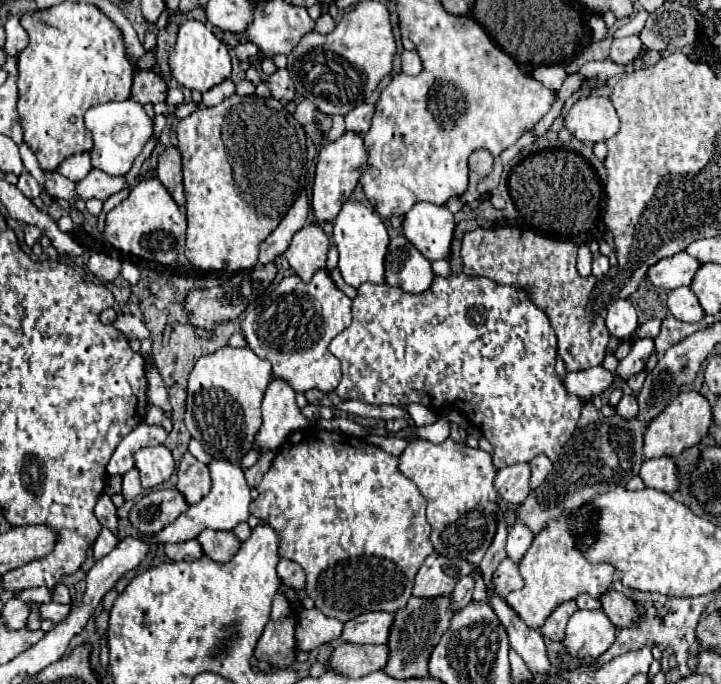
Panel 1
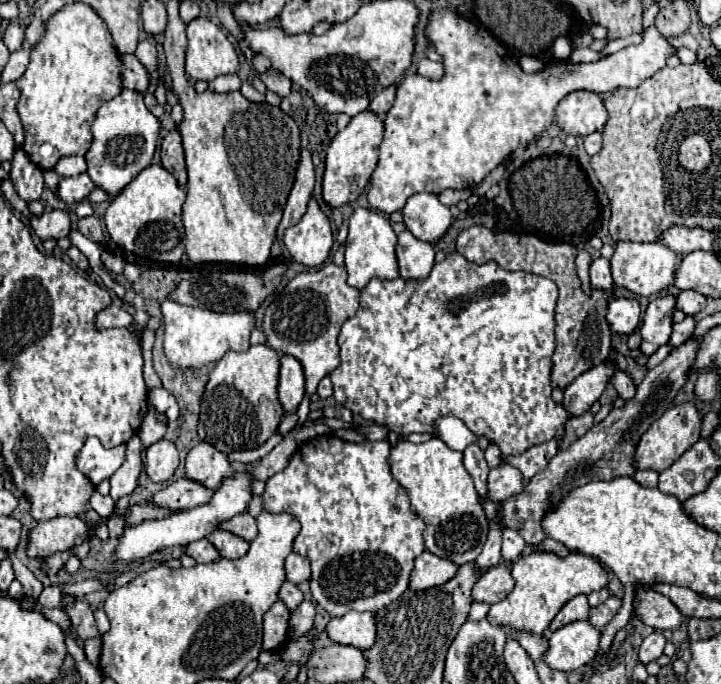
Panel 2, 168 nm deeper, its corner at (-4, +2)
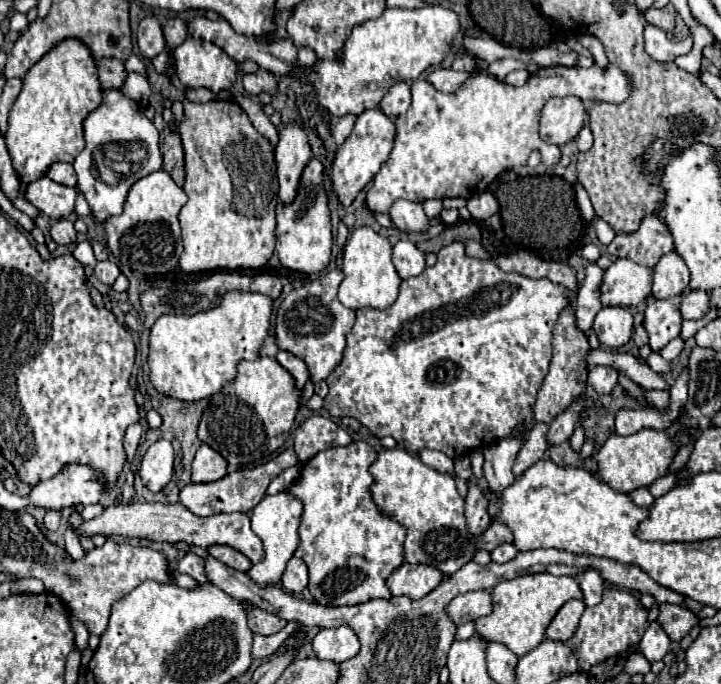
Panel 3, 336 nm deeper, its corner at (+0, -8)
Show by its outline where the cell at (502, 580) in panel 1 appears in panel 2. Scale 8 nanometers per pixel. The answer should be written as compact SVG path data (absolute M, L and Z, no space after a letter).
M502 562L496 568L490 568L486 574L478 578L478 582L472 588L472 600L476 602L486 602L486 604L496 604L502 598L512 592L514 580L510 574L510 568Z

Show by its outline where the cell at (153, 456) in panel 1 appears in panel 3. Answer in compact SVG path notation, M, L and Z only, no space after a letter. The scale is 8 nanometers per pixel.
M158 440L146 450L138 474L150 492L160 492L170 482L174 474L172 462L174 450L168 440Z

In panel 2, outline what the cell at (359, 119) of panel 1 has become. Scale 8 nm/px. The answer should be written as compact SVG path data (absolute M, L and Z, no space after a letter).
M392 84L392 86L384 88L384 90L382 90L374 100L372 100L370 110L372 110L372 112L376 112L380 118L384 118L384 116L386 116L386 112L392 108L394 98L396 98L396 84Z

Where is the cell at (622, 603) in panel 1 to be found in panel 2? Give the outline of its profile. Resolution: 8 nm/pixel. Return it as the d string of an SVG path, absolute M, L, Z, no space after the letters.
M638 592L634 600L638 618L656 630L676 630L684 622L684 614L660 592Z

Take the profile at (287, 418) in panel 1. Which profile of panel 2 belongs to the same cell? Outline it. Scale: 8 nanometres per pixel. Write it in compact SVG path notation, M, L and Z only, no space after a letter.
M288 354L280 356L280 382L278 382L280 402L284 412L296 410L304 396L304 370L302 364Z

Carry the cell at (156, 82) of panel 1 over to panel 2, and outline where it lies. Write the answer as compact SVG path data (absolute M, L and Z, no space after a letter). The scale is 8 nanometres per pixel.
M134 54L120 56L120 74L122 74L124 88L146 92L146 88L150 84L150 76Z

